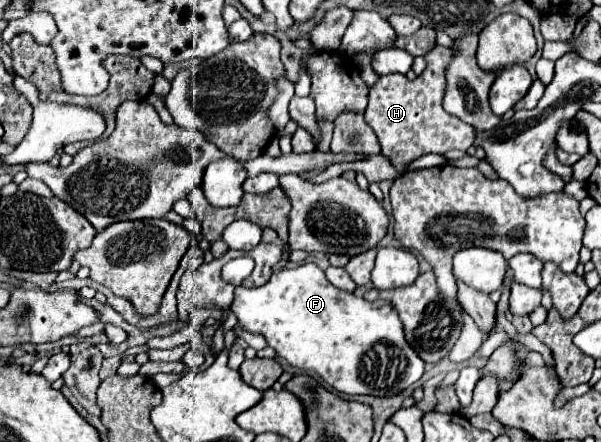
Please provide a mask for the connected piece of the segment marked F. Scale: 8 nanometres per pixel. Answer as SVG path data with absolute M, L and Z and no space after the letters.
M311 261L295 269L281 267L265 285L257 289L237 287L231 311L237 315L237 321L245 331L263 335L267 345L273 347L277 355L283 357L289 365L299 369L313 369L325 383L349 395L395 395L411 387L411 383L417 383L425 369L423 359L405 341L403 325L391 303L369 303L363 297L355 297L353 293L337 289L327 281L325 271Z

